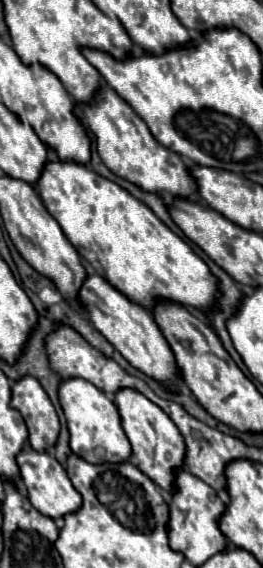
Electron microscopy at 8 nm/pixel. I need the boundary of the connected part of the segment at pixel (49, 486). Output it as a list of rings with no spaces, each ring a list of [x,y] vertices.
[[[25,445],[25,449],[17,455],[17,465],[19,465],[21,479],[27,487],[27,497],[39,513],[57,519],[57,517],[63,517],[63,515],[77,511],[81,507],[81,495],[75,491],[65,469],[59,465],[59,461],[49,451],[39,453],[39,451],[33,451],[31,447]]]

